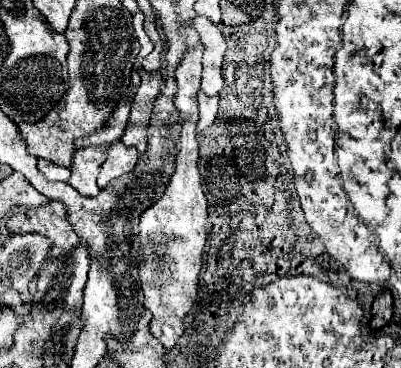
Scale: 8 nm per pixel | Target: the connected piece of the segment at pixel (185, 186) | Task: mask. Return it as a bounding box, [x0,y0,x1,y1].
[139,46,208,350]

